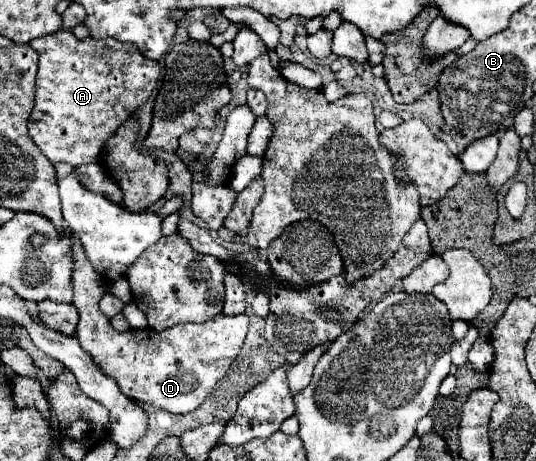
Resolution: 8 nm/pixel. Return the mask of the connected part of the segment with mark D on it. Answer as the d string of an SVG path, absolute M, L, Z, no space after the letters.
M73 235L73 255L75 255L75 299L73 305L79 309L79 325L75 337L81 347L91 355L91 359L101 367L101 371L113 377L119 389L141 403L149 403L157 409L165 409L169 413L191 413L195 411L213 391L213 387L227 375L231 363L237 359L239 349L245 341L249 317L243 315L215 315L207 323L195 325L185 323L165 331L153 329L137 329L119 333L111 327L109 319L101 315L97 303L105 293L105 283L93 271L91 263L85 259L85 251L81 251L81 243L77 235Z

